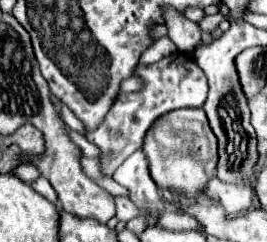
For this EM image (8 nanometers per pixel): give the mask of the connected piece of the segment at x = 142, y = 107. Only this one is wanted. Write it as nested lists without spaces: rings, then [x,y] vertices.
[[[176,51],[174,55],[168,55],[166,59],[160,59],[152,65],[138,65],[134,69],[134,75],[142,79],[142,89],[120,95],[100,127],[88,135],[88,141],[98,145],[102,149],[102,169],[106,175],[114,175],[114,171],[134,153],[142,147],[144,135],[148,127],[164,113],[182,109],[182,107],[202,107],[208,93],[208,83],[200,67],[194,63],[194,59],[188,53]]]

